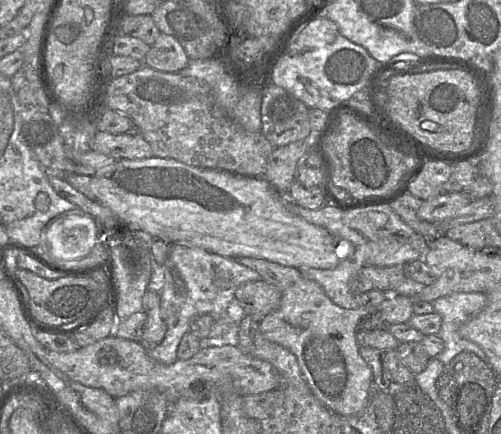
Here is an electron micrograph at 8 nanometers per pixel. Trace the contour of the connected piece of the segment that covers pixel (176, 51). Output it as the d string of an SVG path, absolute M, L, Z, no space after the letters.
M160 33L144 57L144 65L163 72L179 72L189 62L189 57L173 36Z

